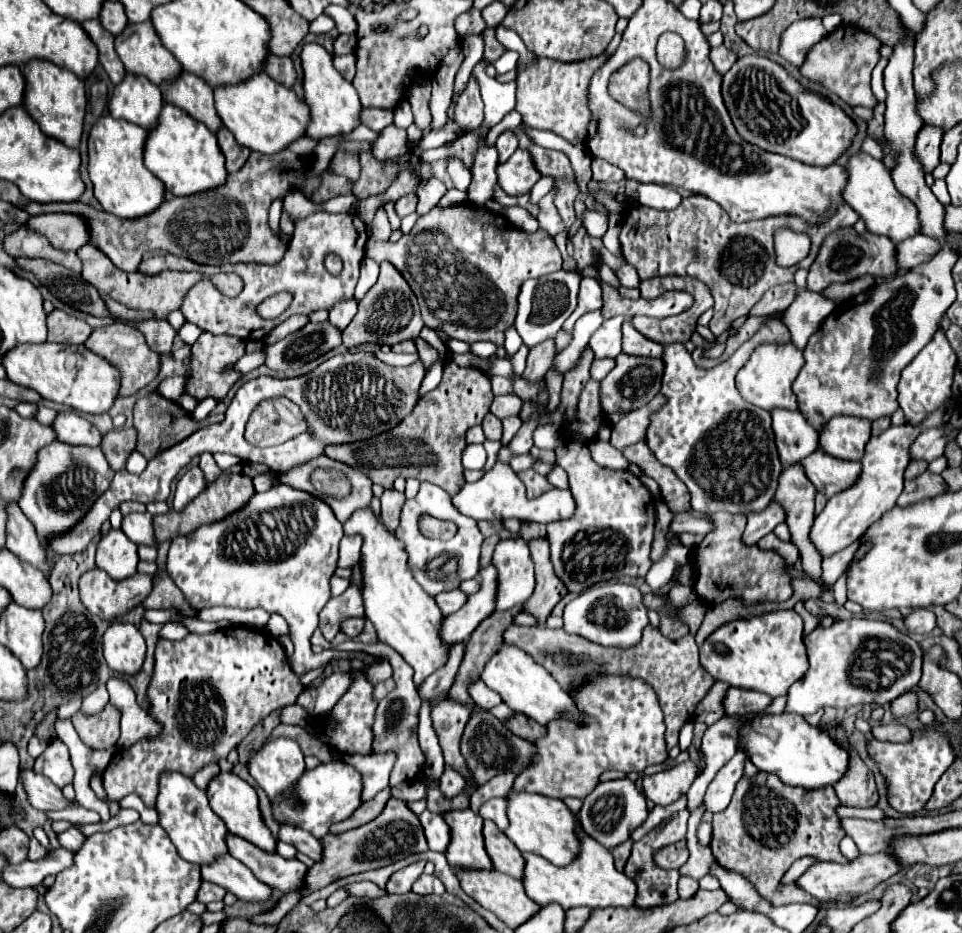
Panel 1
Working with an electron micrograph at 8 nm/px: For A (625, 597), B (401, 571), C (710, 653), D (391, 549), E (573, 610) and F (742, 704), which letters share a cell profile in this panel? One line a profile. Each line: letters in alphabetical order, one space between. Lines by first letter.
A E
B D
C
F

